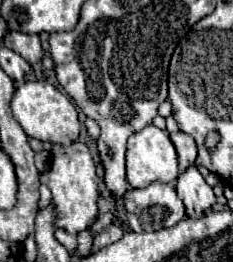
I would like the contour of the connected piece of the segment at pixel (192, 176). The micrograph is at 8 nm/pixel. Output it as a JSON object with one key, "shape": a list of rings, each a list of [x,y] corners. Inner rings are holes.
{"shape":[[[196,165],[188,167],[178,177],[176,191],[178,191],[178,197],[182,199],[182,203],[186,207],[186,217],[190,217],[190,219],[202,217],[202,213],[206,213],[216,203],[216,195],[212,191],[212,187],[198,173]]]}

